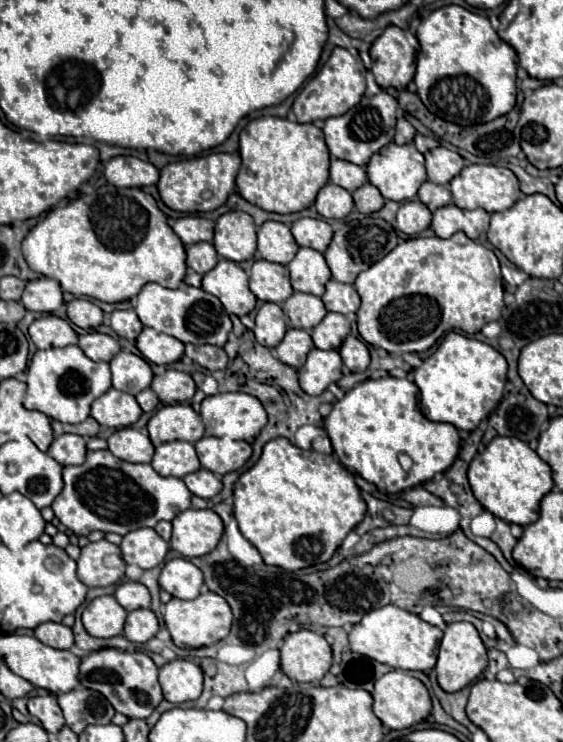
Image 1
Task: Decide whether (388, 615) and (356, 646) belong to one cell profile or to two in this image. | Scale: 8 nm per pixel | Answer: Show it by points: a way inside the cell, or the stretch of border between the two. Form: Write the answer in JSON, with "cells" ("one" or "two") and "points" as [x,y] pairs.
{"cells":"one","points":[[356,645]]}

